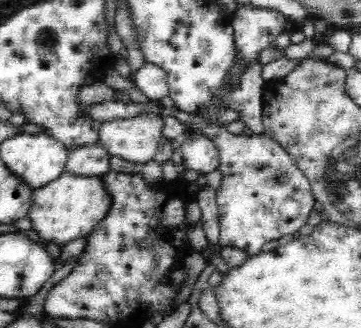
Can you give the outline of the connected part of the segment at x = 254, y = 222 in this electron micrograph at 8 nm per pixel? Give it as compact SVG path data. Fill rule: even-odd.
M164 107L163 116L173 116L187 129L205 133L217 147L220 154L218 170L222 174L222 184L216 192L216 203L220 214L221 247L240 248L250 256L261 252L261 247L270 240L279 240L284 235L297 232L307 222L309 212L313 209L313 193L307 177L293 163L289 153L271 139L269 135L235 136L224 128L216 128L202 118L195 118L179 109ZM287 199L299 203L298 214L294 218L283 220L279 207Z

